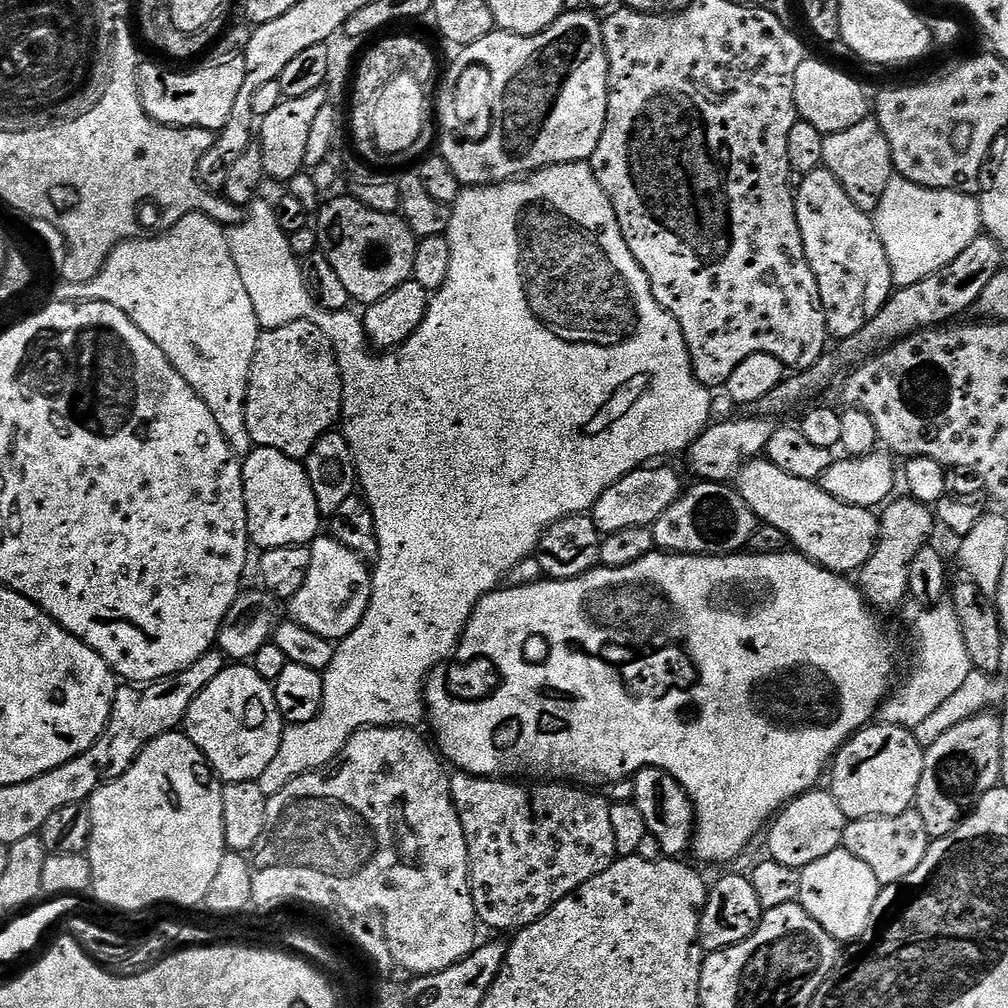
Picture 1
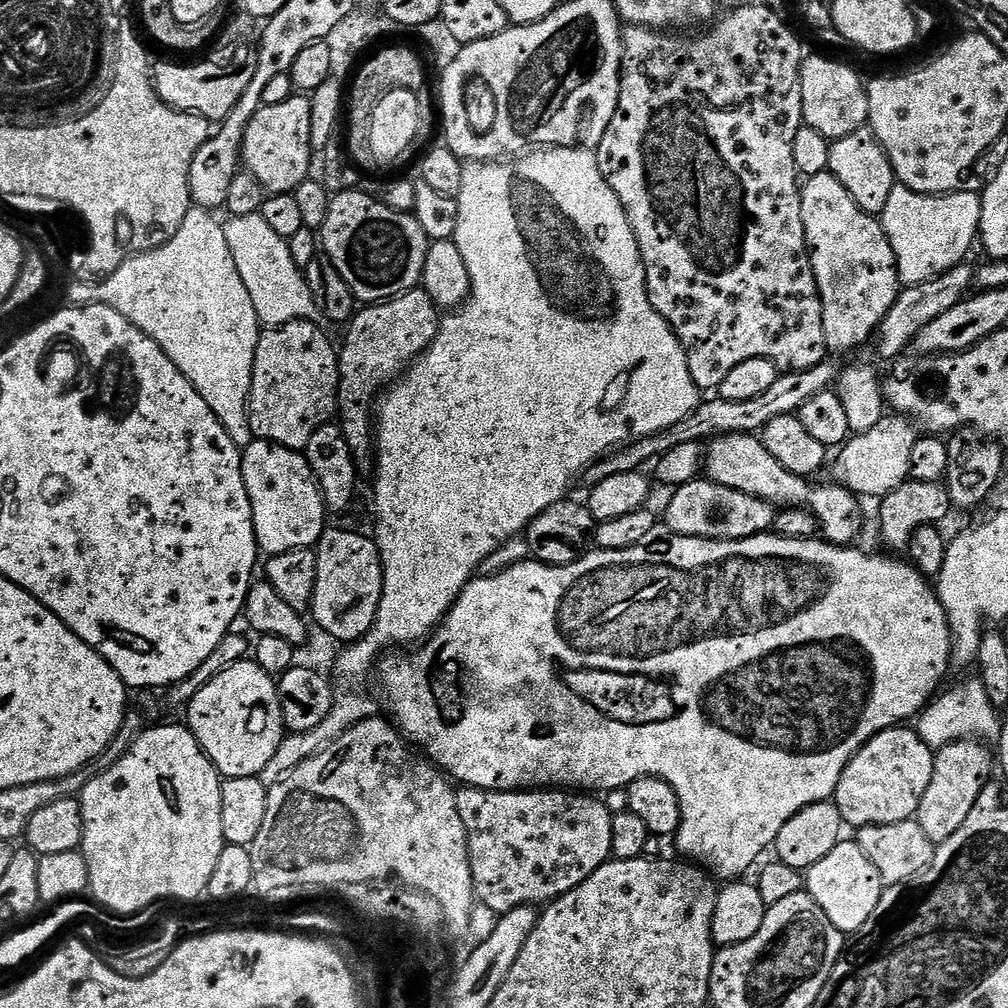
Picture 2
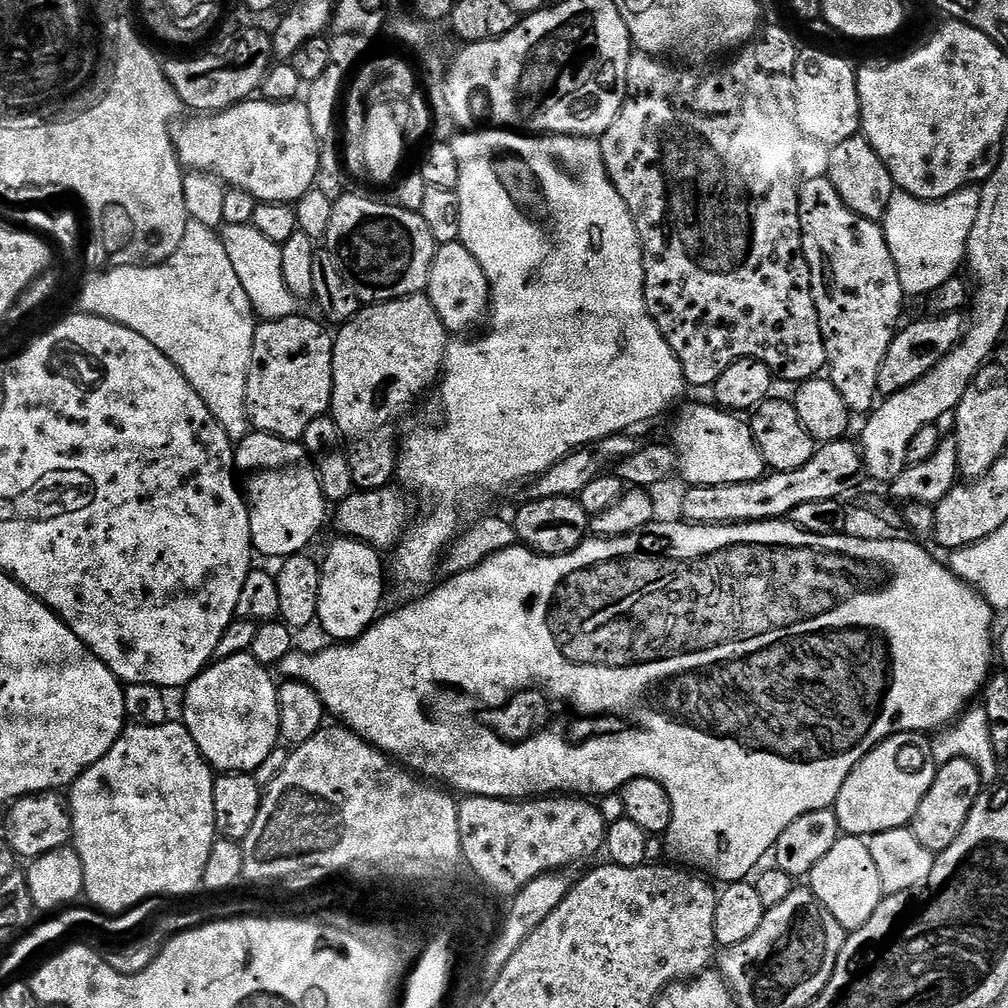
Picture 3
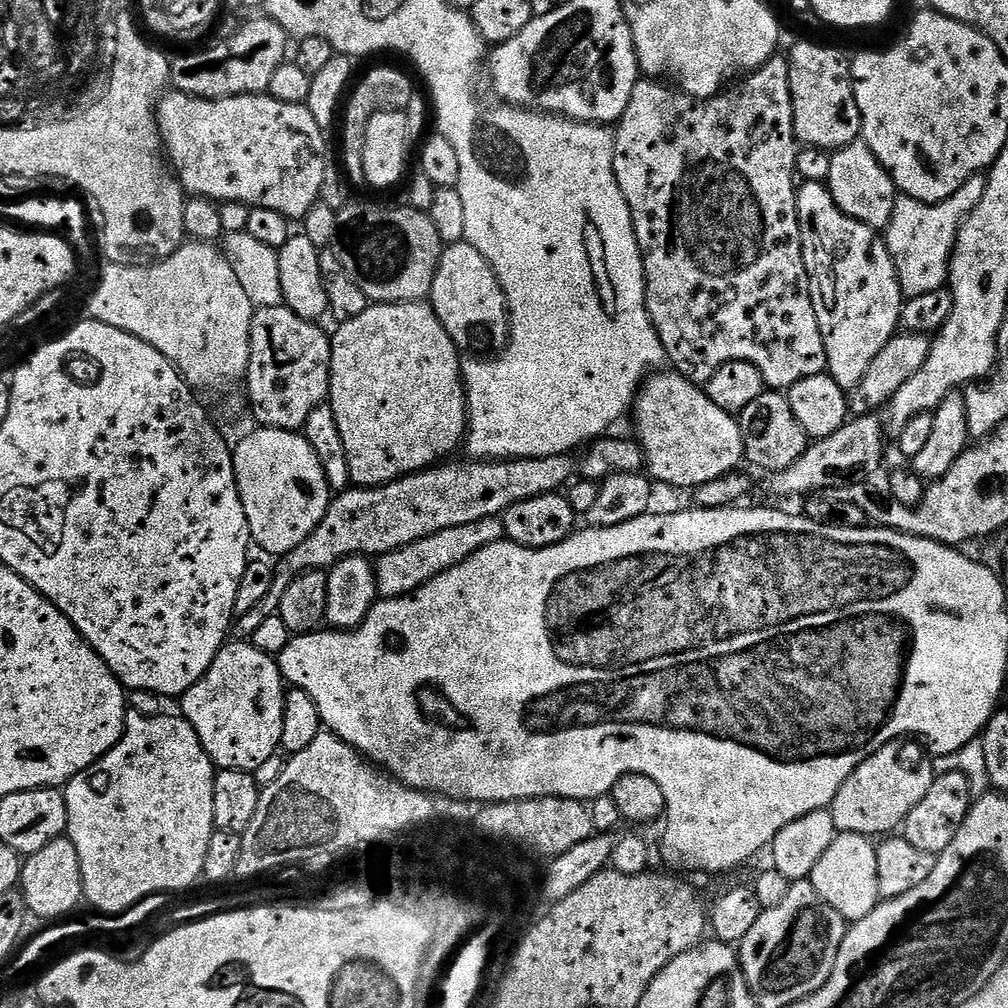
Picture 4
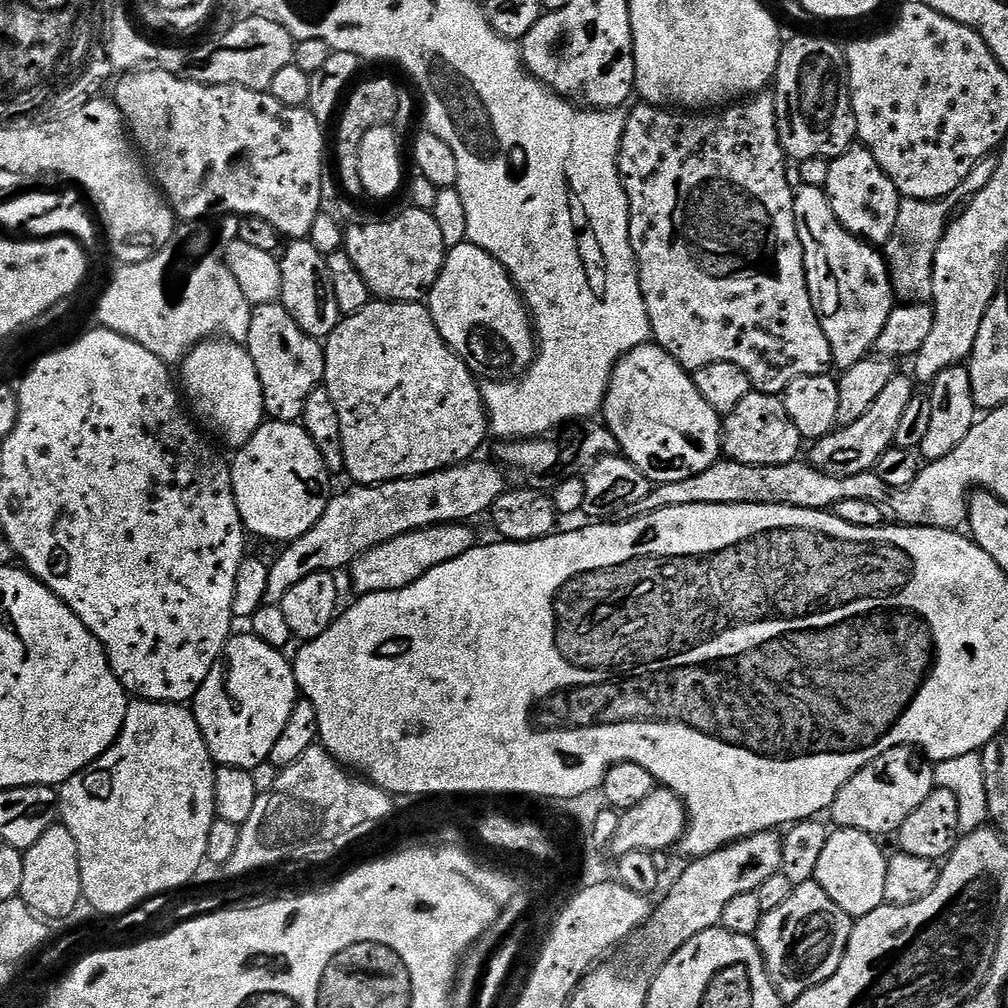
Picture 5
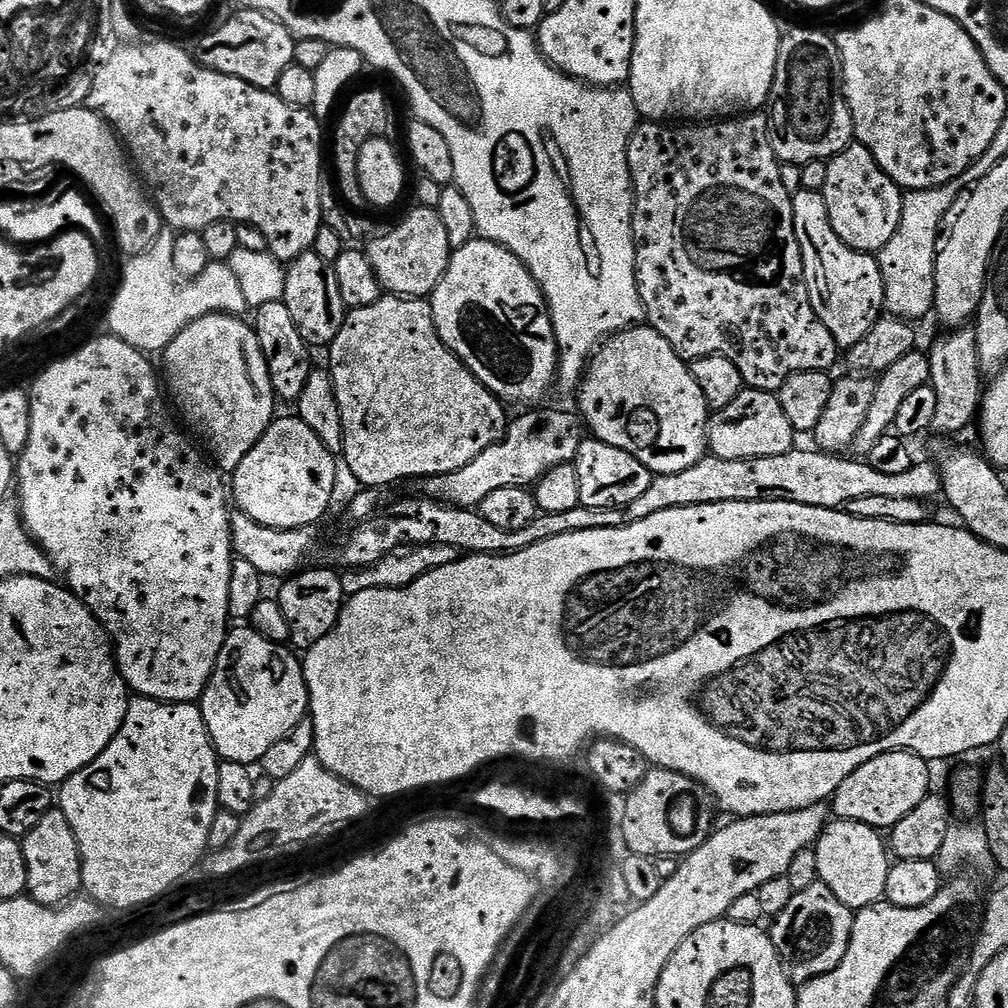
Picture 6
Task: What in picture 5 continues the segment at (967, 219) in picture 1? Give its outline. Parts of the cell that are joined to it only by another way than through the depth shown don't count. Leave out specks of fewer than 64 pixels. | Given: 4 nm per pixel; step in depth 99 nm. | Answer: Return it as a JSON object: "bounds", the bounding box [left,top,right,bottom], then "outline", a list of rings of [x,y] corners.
{"bounds":[886,158,996,304],"outline":[[[985,158],[974,166],[974,170],[970,170],[968,177],[950,196],[943,196],[940,200],[901,199],[896,229],[886,245],[888,277],[892,280],[892,290],[897,301],[906,304],[927,304],[931,301],[934,290],[934,254],[942,242],[950,217],[957,211],[956,204],[963,205],[969,198],[977,196],[986,182],[990,182],[995,169],[996,160]]]}

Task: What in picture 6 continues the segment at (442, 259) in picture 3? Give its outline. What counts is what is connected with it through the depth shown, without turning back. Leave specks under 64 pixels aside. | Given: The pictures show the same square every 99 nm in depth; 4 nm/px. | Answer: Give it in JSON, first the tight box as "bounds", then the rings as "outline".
{"bounds":[430,238,558,406],"outline":[[[473,238],[466,246],[455,249],[448,263],[446,274],[442,278],[442,282],[438,282],[438,286],[432,291],[430,303],[432,305],[432,317],[444,345],[489,388],[492,395],[499,396],[501,401],[507,402],[509,405],[512,403],[524,404],[520,406],[532,406],[535,405],[532,404],[535,400],[540,400],[547,394],[548,387],[554,384],[558,376],[558,349],[554,326],[550,322],[548,304],[544,301],[544,295],[538,286],[538,282],[534,282],[534,278],[530,274],[528,267],[513,252],[506,250],[500,244],[495,244],[493,240],[485,240],[483,238]]]}

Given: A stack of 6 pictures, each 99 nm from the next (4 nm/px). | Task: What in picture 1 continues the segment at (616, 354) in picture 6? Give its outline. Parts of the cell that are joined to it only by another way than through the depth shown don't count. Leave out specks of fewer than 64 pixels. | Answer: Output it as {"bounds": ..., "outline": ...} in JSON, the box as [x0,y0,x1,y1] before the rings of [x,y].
{"bounds":[734,458,880,574],"outline":[[[767,458],[744,465],[736,473],[734,487],[746,498],[746,506],[754,510],[757,521],[782,530],[785,541],[807,560],[831,572],[856,574],[872,557],[880,533],[880,522],[873,509],[842,502],[826,494],[817,481],[794,478],[794,474],[778,470]]]}

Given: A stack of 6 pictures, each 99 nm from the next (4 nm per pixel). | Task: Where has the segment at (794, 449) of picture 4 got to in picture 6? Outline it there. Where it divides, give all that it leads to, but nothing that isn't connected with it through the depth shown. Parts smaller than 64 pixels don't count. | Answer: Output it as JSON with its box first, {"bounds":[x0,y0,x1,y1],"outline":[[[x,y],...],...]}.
{"bounds":[708,387,798,460],"outline":[[[745,387],[730,406],[722,406],[722,410],[708,417],[708,452],[718,458],[753,460],[786,454],[793,451],[795,440],[798,433],[790,426],[790,418],[786,418],[786,410],[782,410],[782,402],[775,392]]]}

